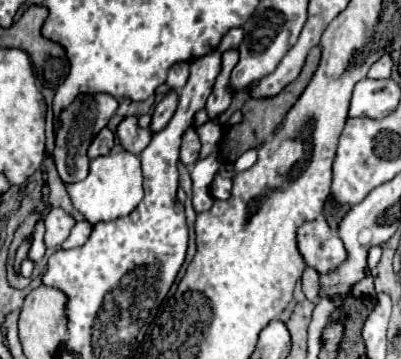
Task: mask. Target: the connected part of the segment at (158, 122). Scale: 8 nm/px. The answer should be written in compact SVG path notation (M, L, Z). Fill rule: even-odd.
M170 91L154 109L152 113L152 123L150 123L150 131L158 133L160 129L164 129L164 125L168 125L168 121L172 119L174 111L178 105L178 95L174 91Z

